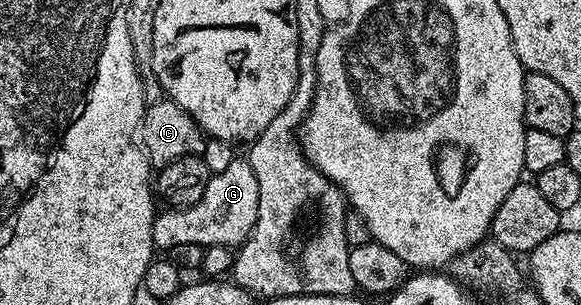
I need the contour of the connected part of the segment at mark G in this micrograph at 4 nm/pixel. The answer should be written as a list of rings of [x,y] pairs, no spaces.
[[[234,160],[226,171],[209,176],[206,191],[202,191],[198,203],[185,209],[168,207],[163,211],[157,212],[152,220],[152,244],[157,250],[170,251],[178,247],[178,243],[198,243],[205,247],[217,245],[235,250],[252,234],[258,219],[258,179],[254,179],[248,160]]]

